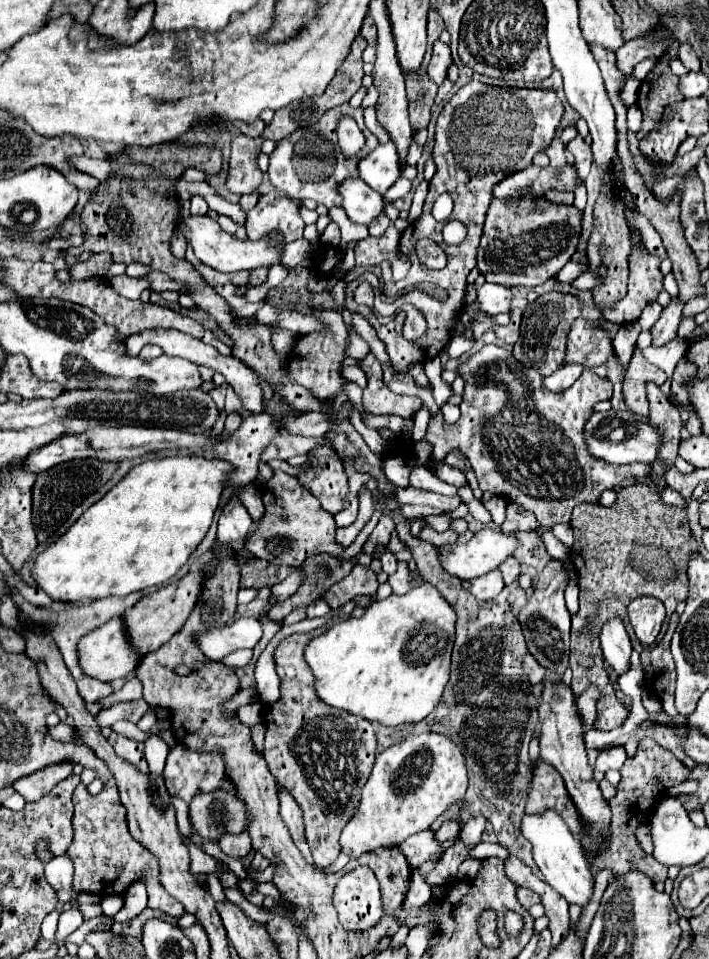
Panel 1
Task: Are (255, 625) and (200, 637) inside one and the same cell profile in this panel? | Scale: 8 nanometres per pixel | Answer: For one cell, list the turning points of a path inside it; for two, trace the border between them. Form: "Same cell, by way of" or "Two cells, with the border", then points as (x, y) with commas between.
Same cell, by way of (227, 638)

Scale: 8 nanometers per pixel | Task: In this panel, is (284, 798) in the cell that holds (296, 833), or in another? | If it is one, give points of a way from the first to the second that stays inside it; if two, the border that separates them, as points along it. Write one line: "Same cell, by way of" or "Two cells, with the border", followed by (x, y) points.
Same cell, by way of (290, 821)

